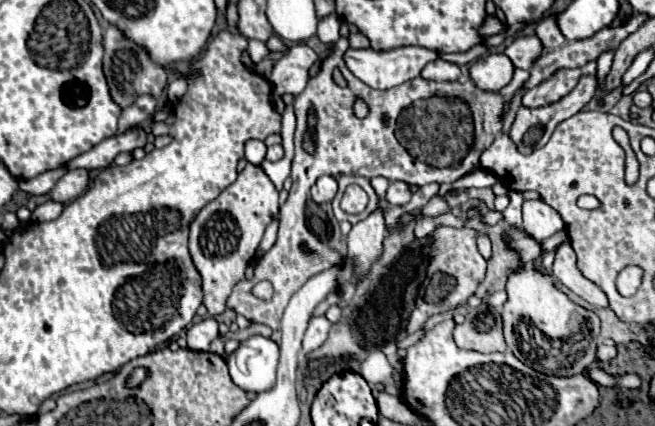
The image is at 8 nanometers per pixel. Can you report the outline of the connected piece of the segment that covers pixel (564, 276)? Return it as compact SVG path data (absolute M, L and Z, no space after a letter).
M570 244L558 246L556 250L556 260L552 266L552 274L574 294L578 294L582 300L590 302L592 306L602 306L608 308L608 298L606 294L594 284L590 282L578 268L576 264L576 254L572 250Z

